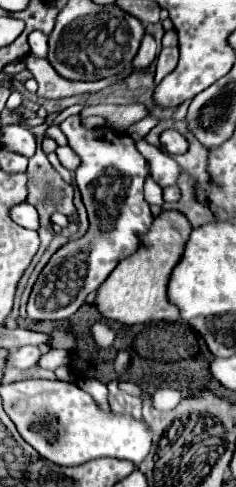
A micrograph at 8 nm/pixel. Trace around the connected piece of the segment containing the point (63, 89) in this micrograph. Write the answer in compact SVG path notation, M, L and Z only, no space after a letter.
M26 56L26 66L32 72L34 80L38 82L38 96L40 98L66 98L66 96L76 96L82 92L96 92L104 86L110 84L110 80L98 80L98 82L70 82L64 80L60 76L56 76L56 70L52 70L52 66L48 64L48 60L44 58L34 58L34 56Z

